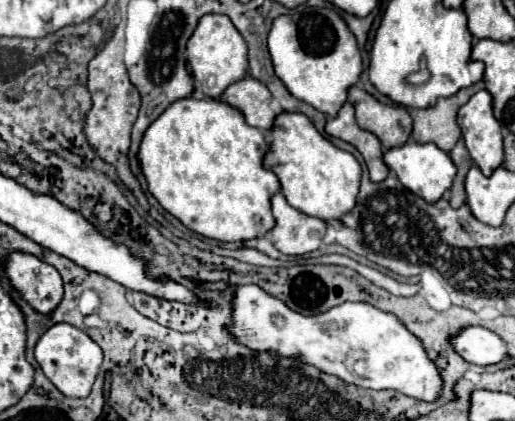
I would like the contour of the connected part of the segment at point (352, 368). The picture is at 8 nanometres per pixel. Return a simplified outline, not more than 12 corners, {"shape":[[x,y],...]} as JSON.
{"shape":[[233,288],[227,330],[359,388],[427,402],[439,370],[397,316],[343,302],[303,316]]}

